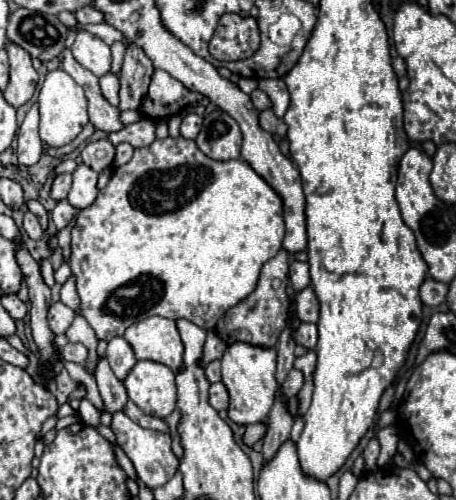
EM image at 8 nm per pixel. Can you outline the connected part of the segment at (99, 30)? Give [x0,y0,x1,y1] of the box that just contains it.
[78,22,124,46]

